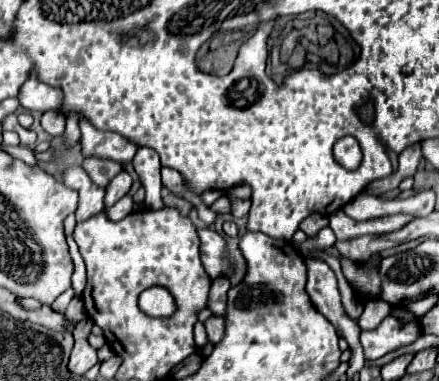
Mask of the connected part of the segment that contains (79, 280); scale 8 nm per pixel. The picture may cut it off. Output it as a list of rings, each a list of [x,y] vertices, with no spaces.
[[[73,235],[67,237],[67,244],[69,246],[69,253],[74,264],[74,272],[71,278],[72,287],[79,296],[82,294],[86,285],[86,267],[79,252],[79,248],[73,239]]]

